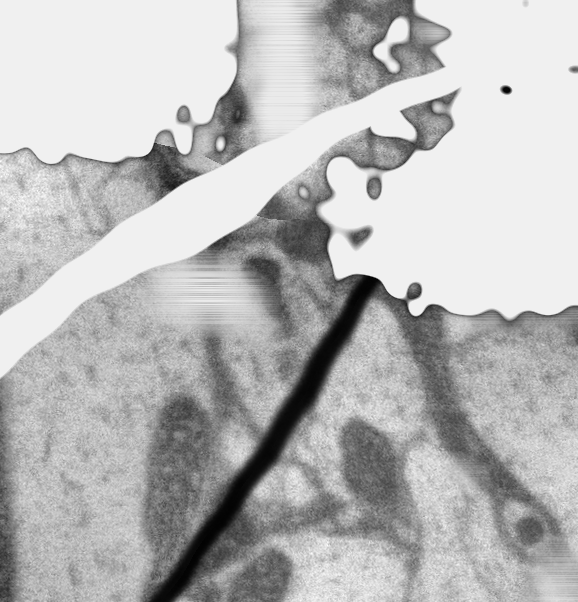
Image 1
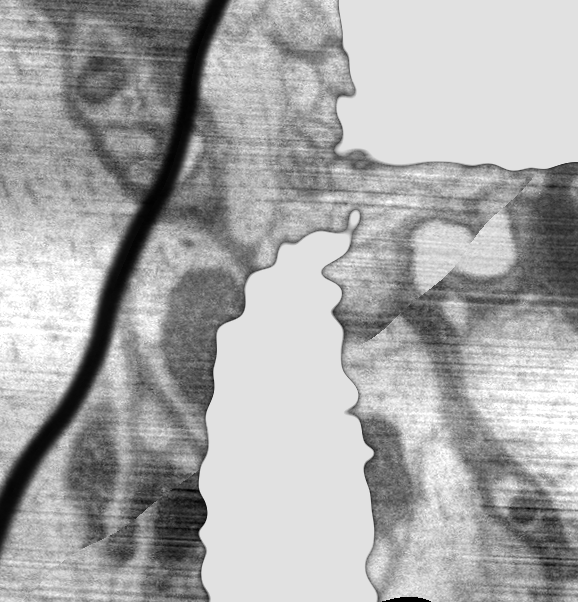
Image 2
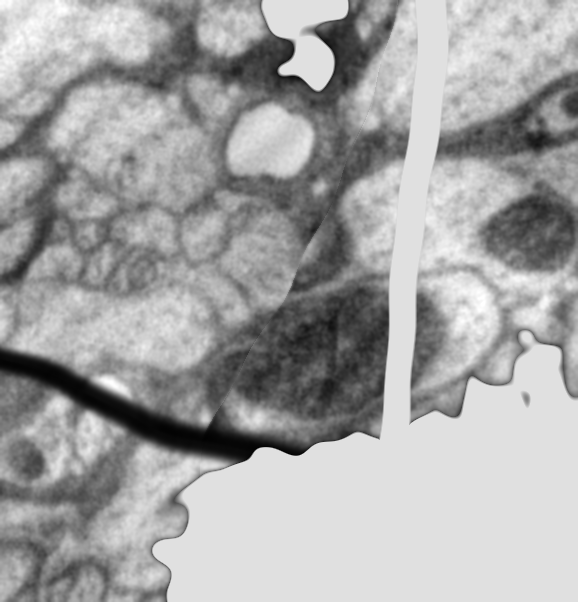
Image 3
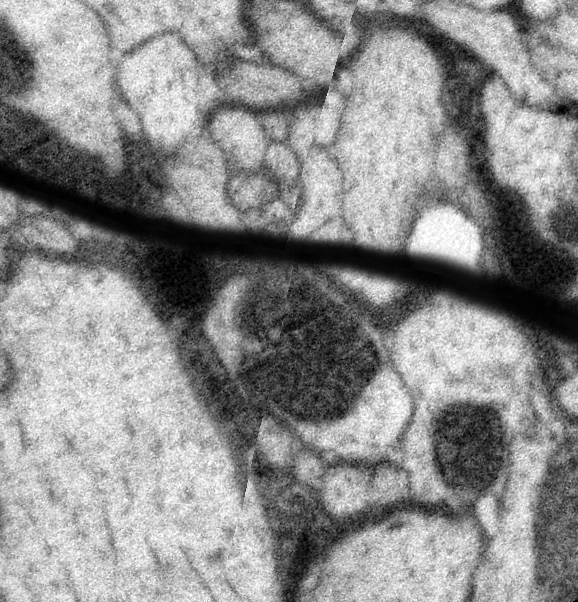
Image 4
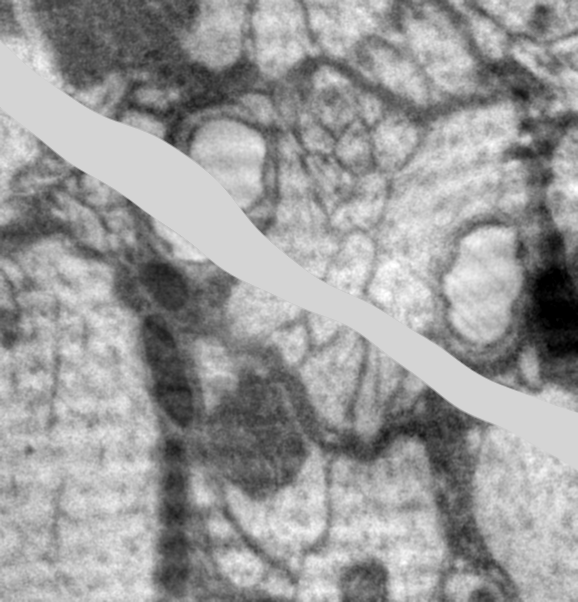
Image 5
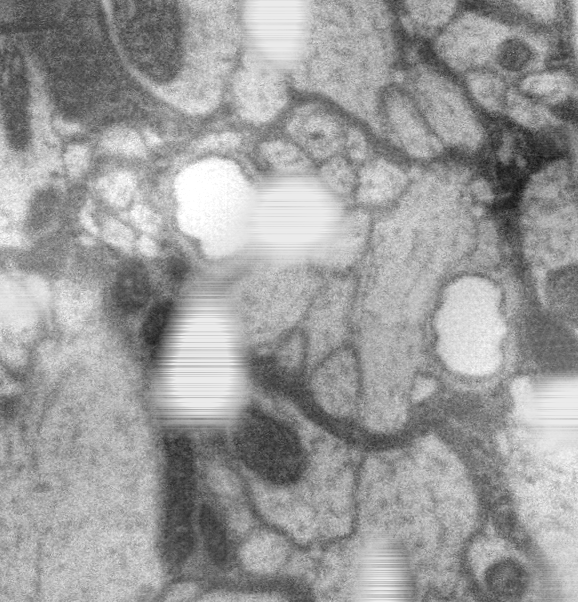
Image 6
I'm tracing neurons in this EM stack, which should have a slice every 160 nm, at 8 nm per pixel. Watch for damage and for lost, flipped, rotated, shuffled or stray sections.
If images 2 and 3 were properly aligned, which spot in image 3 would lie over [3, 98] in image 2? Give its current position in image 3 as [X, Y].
[21, 555]

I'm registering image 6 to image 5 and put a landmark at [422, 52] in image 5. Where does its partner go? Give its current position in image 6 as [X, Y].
[409, 74]

